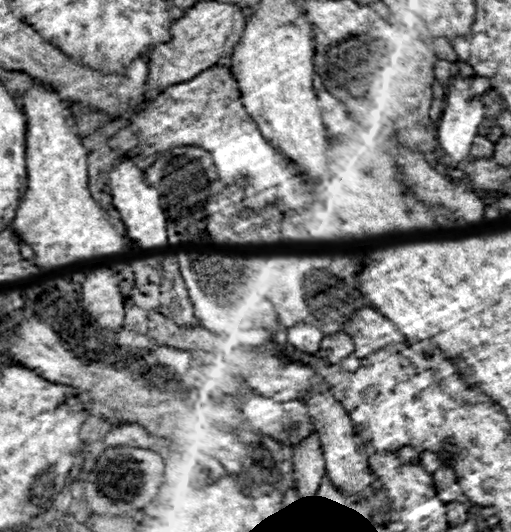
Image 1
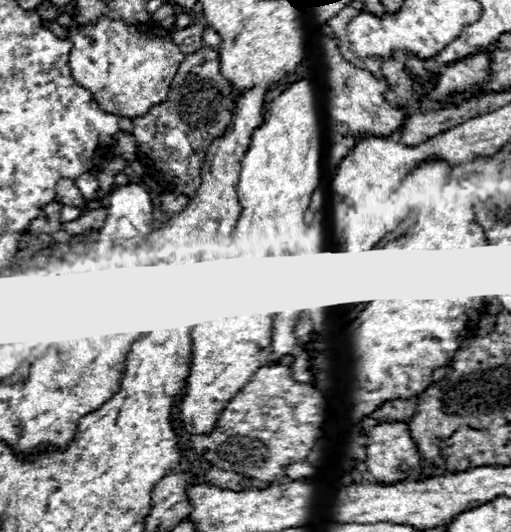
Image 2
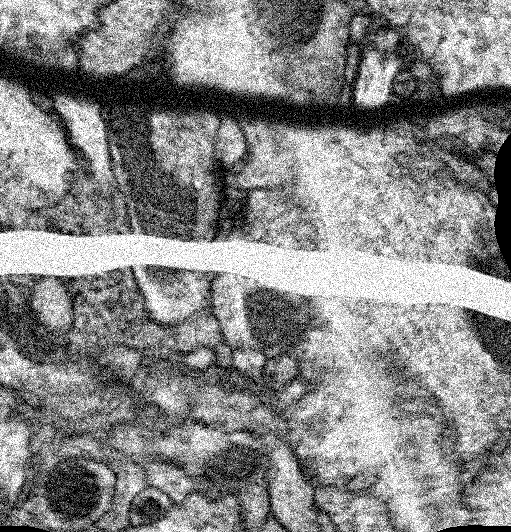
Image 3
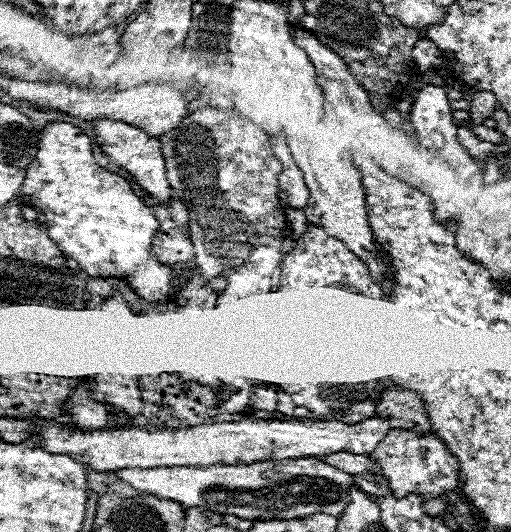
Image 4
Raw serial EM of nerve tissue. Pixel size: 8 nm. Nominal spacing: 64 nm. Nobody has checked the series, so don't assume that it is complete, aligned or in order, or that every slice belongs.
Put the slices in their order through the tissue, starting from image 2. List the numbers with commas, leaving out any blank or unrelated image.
2, 4, 3, 1

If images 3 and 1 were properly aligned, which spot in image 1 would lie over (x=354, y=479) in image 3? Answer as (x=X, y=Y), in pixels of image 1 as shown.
(x=406, y=446)

